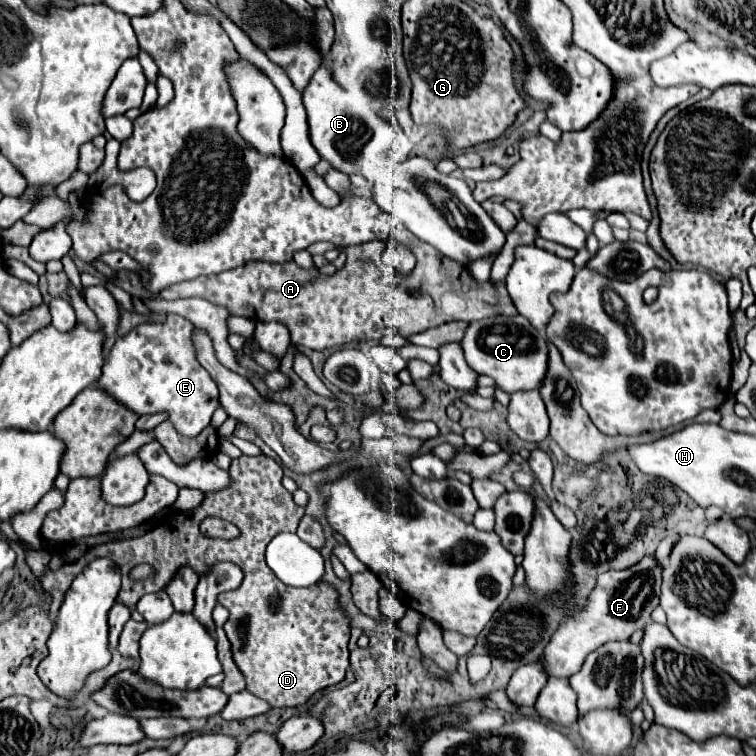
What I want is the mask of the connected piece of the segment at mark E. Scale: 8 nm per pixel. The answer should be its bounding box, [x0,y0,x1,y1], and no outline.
[97,313,219,435]

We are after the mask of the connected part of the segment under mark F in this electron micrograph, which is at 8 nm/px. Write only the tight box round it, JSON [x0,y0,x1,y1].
[543,557,661,679]

